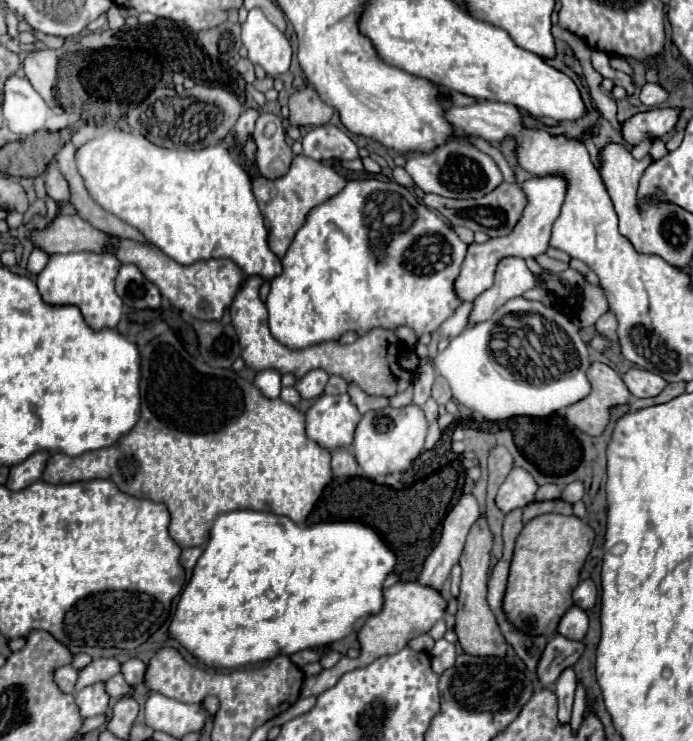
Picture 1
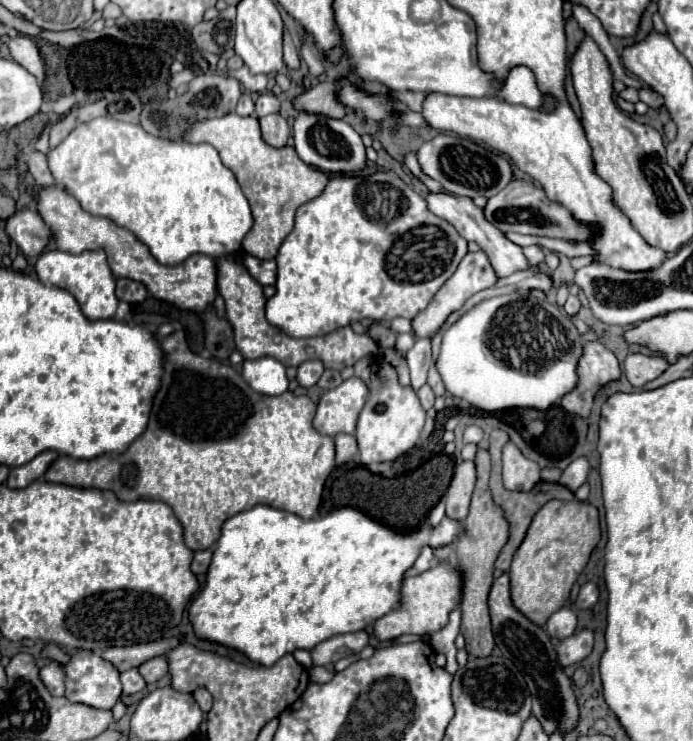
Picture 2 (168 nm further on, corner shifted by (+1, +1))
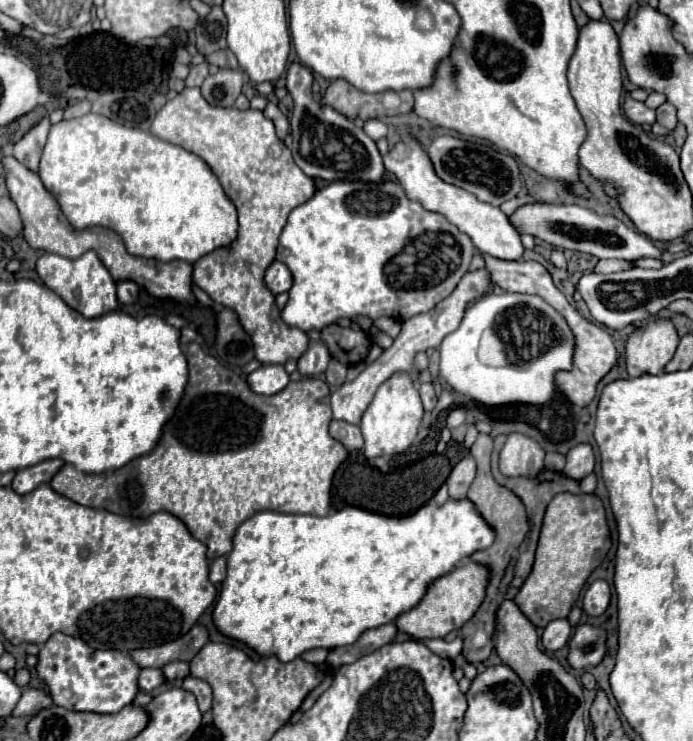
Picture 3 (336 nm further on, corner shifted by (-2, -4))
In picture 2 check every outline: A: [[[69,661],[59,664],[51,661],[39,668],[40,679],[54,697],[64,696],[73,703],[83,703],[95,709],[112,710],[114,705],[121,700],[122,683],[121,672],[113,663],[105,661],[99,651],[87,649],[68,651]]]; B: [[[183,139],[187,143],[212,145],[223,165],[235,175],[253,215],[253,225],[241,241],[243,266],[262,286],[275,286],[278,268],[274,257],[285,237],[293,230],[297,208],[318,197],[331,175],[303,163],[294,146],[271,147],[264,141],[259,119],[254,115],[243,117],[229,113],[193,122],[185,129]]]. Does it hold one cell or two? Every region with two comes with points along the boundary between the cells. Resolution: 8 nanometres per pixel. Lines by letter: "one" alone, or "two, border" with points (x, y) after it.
A: two, border (60, 664), (59, 666), (64, 673), (64, 695)
B: two, border (240, 253), (243, 252), (261, 259), (273, 259)

